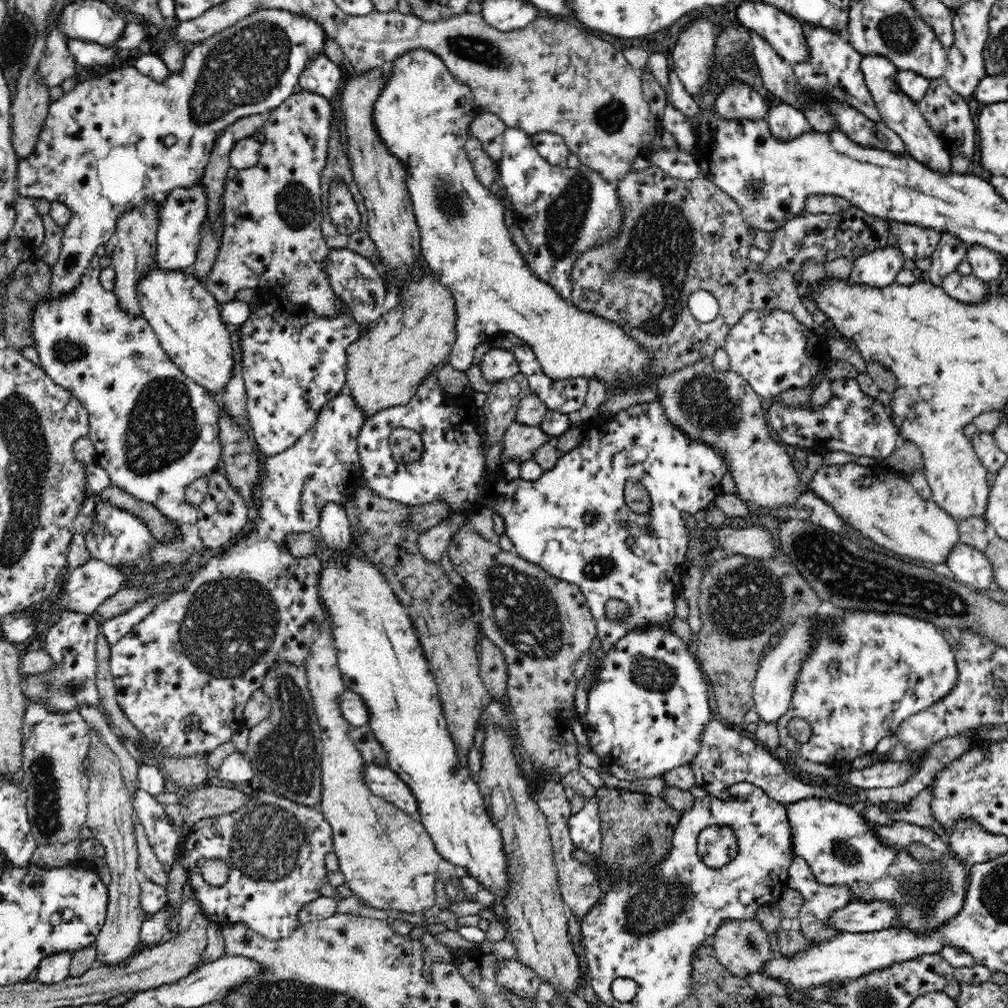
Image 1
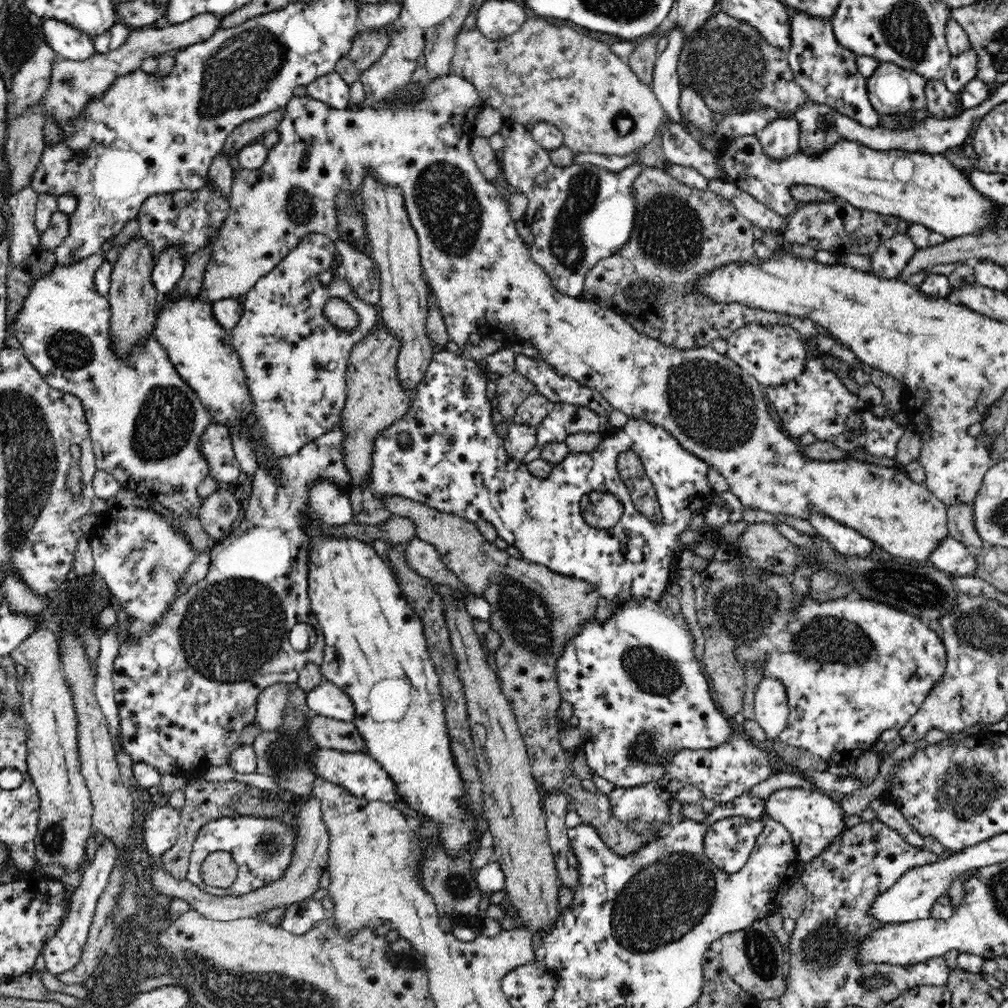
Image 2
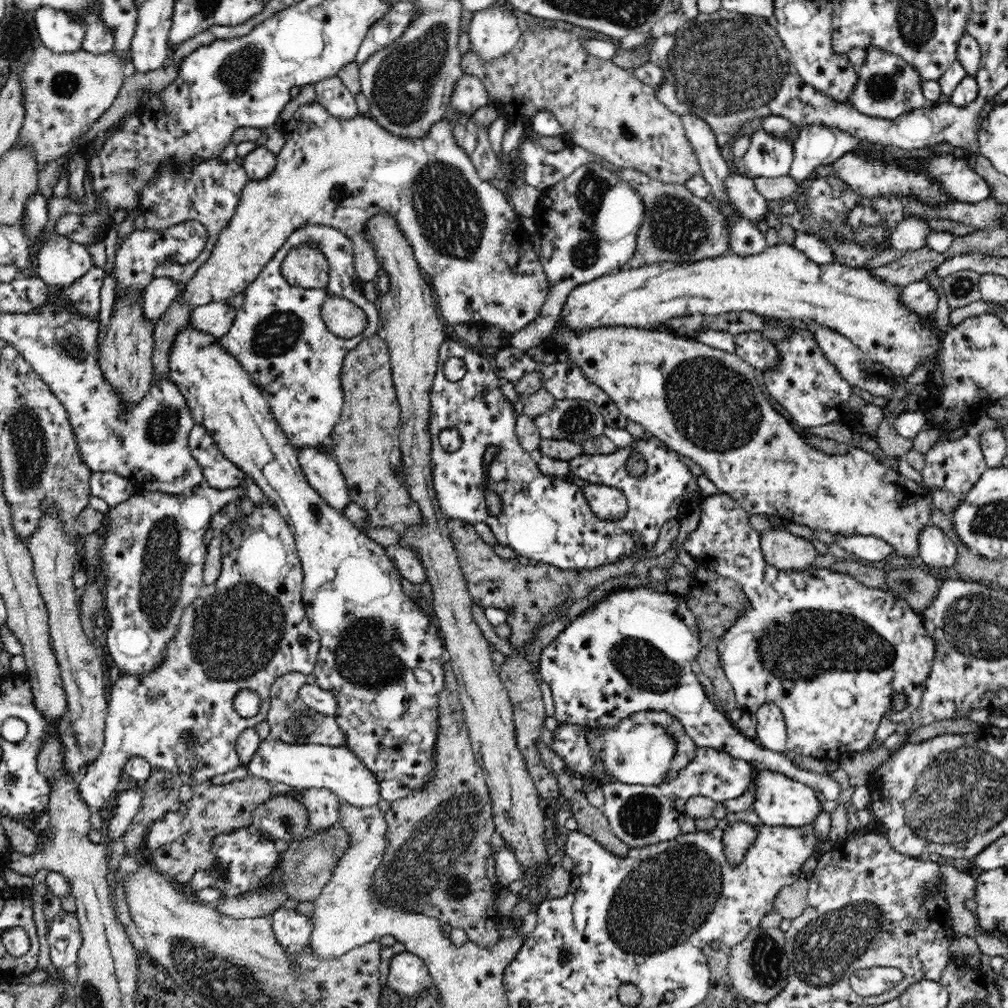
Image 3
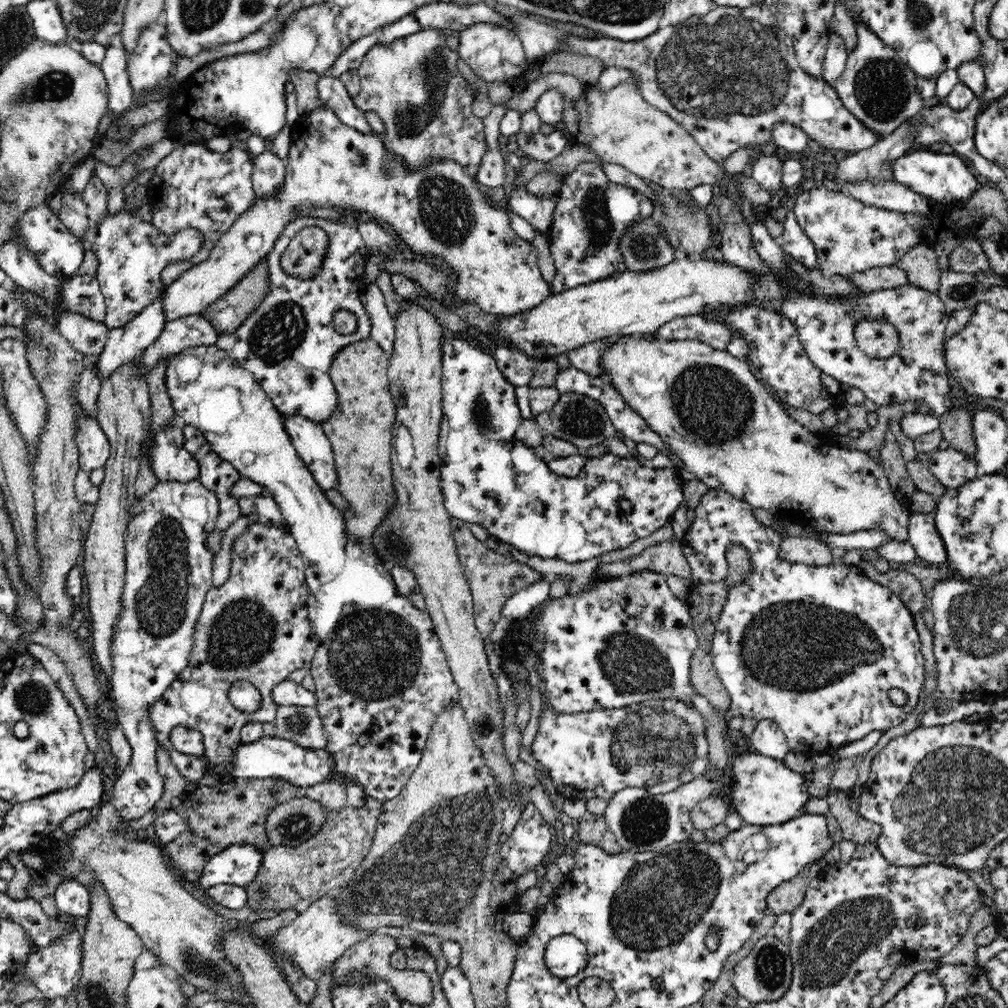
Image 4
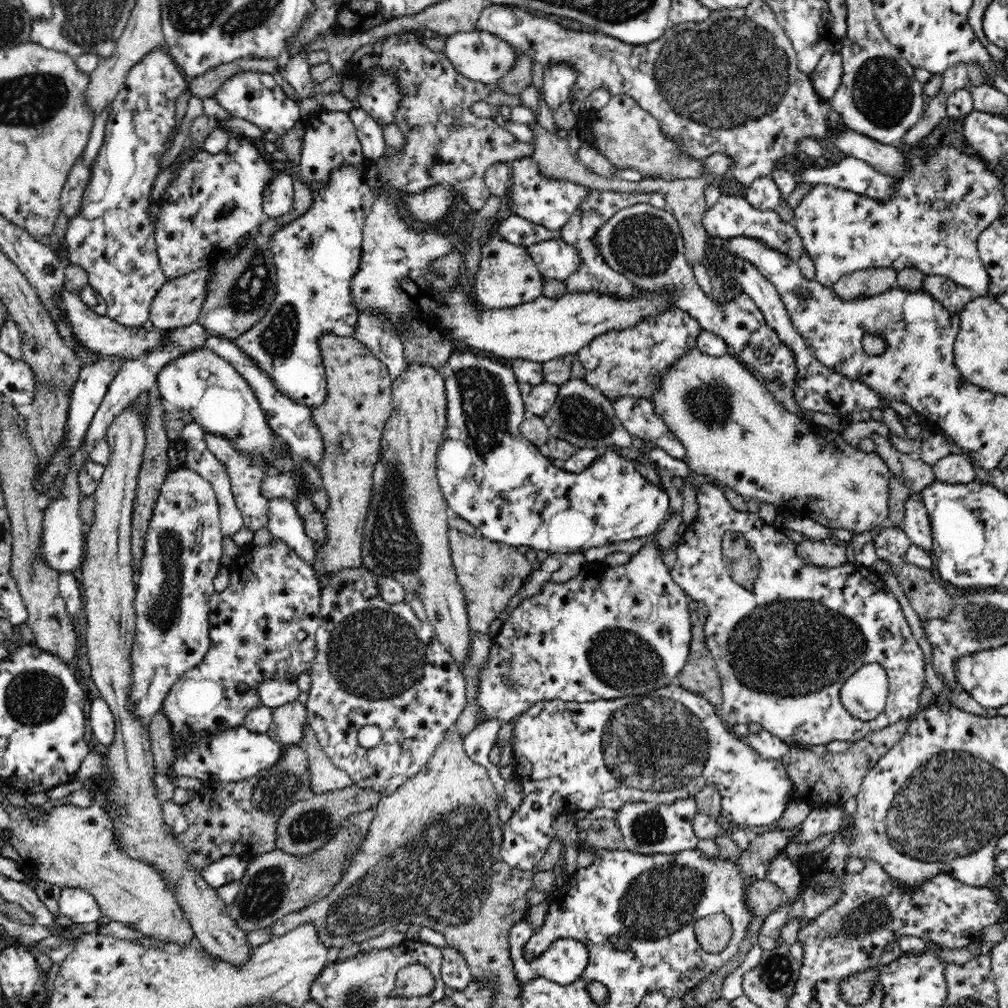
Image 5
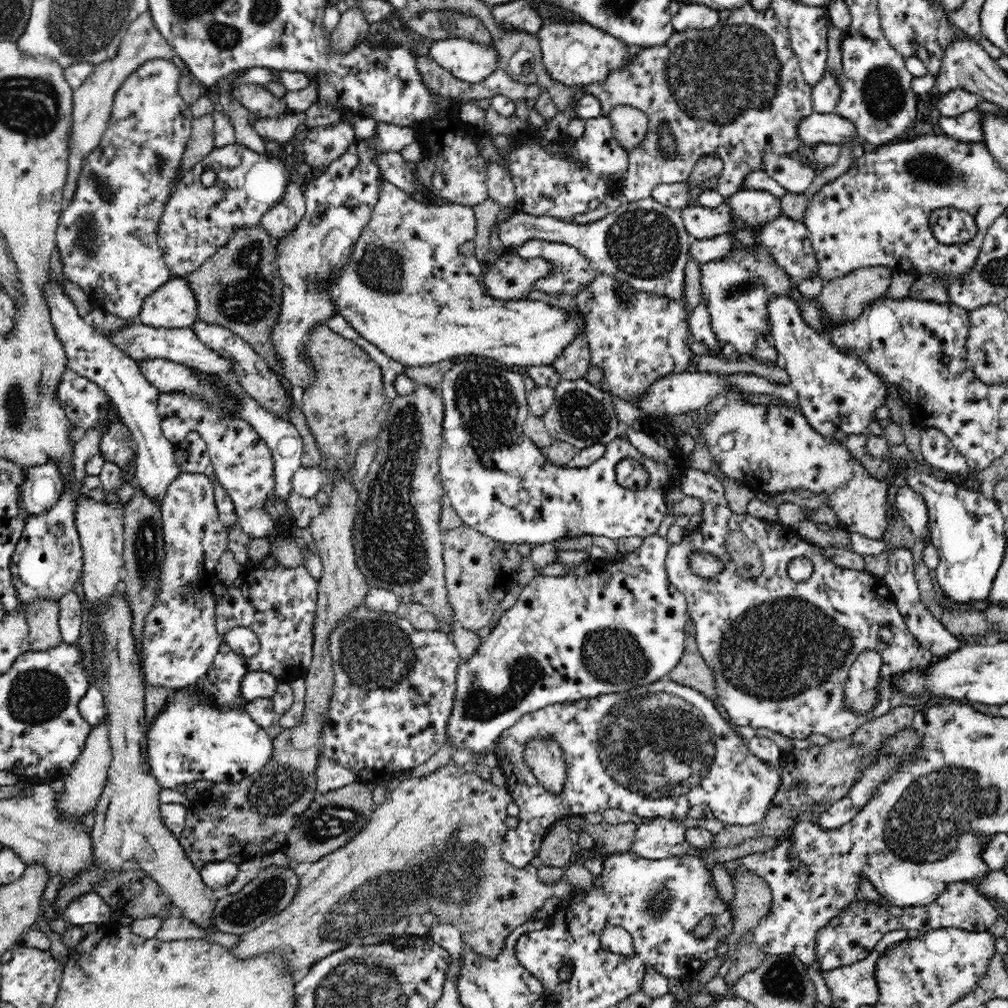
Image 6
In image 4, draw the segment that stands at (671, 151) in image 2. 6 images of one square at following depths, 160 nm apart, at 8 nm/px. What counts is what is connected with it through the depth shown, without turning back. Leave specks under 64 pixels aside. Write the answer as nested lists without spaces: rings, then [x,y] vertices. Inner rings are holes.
[[[760,214],[752,223],[752,243],[764,262],[774,274],[779,274],[790,289],[794,289],[786,300],[775,302],[775,311],[792,321],[797,328],[800,342],[806,355],[824,374],[834,377],[842,385],[860,388],[865,398],[870,398],[878,406],[902,404],[915,400],[930,407],[930,413],[940,416],[958,408],[952,403],[950,379],[946,375],[946,321],[948,312],[941,299],[932,292],[922,288],[904,285],[898,289],[887,289],[837,298],[836,296],[819,296],[807,290],[799,280],[793,280],[788,271],[789,260],[783,248],[775,242],[764,224]],[[860,320],[885,320],[895,326],[900,337],[900,352],[892,358],[869,358],[859,350],[854,330]]]

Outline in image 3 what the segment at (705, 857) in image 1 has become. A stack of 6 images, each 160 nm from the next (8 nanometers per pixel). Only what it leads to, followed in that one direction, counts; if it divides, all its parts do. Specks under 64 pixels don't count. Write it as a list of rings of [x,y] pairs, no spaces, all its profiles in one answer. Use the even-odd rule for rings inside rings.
[[[758,769],[752,783],[755,796],[752,809],[764,825],[800,828],[813,824],[816,816],[823,811],[822,803],[818,802],[812,787],[787,778],[784,774],[771,769]],[[732,822],[724,830],[722,840],[724,842],[724,855],[726,859],[737,865],[741,863],[744,854],[754,844],[758,837],[758,829],[748,822]]]

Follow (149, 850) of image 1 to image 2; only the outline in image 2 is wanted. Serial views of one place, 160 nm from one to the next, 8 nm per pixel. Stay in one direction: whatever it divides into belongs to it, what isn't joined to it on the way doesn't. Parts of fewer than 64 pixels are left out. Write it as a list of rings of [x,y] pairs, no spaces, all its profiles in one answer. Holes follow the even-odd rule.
[[[311,796],[299,811],[296,824],[297,837],[296,848],[292,853],[290,864],[275,881],[269,882],[252,892],[241,895],[216,896],[204,892],[199,886],[192,884],[186,877],[174,878],[159,863],[152,865],[152,885],[156,887],[160,895],[174,899],[188,901],[189,908],[197,910],[206,918],[215,921],[232,921],[238,918],[263,918],[268,917],[275,911],[282,911],[287,906],[308,899],[318,890],[319,880],[322,873],[327,870],[329,859],[330,834],[324,819],[322,818],[322,805],[320,799]]]

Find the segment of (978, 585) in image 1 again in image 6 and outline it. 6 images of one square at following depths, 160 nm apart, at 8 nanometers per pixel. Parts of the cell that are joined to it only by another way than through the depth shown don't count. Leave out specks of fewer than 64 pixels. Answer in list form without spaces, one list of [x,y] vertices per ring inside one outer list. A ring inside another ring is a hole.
[[[901,485],[896,492],[896,508],[917,539],[930,542],[929,514],[925,499],[908,485]]]

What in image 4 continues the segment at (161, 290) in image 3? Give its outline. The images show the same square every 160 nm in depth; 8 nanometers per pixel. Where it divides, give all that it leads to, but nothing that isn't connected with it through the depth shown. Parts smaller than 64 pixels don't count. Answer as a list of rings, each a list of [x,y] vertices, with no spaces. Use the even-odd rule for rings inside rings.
[[[161,294],[158,299],[152,300],[152,302],[150,302],[136,318],[132,318],[128,324],[109,330],[105,348],[99,355],[98,364],[96,364],[101,381],[104,380],[104,378],[108,378],[110,374],[114,374],[116,368],[120,368],[120,366],[125,363],[134,361],[146,348],[149,348],[153,342],[156,342],[156,339],[160,336],[160,333],[167,323],[161,298],[164,298],[164,294]]]

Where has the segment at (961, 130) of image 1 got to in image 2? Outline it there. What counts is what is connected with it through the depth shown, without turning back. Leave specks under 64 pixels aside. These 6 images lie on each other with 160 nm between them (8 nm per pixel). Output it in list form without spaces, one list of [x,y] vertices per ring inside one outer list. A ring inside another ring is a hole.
[[[942,80],[926,81],[925,96],[929,116],[950,118],[962,109],[958,95],[950,92]]]

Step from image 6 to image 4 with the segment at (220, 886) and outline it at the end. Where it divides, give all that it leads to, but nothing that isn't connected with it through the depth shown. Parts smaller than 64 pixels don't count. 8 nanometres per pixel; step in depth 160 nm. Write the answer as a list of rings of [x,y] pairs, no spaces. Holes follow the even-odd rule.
[[[232,844],[205,862],[195,884],[202,890],[217,884],[245,887],[256,876],[262,859],[263,853],[255,846]]]

